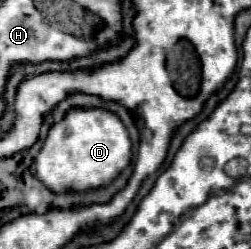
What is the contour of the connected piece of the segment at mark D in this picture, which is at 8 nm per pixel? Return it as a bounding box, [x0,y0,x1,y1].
[34,109,130,191]

